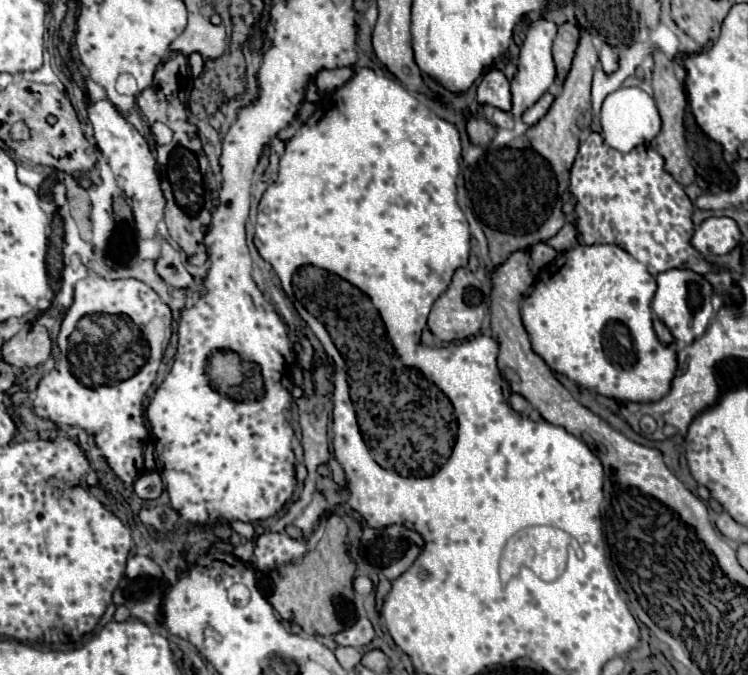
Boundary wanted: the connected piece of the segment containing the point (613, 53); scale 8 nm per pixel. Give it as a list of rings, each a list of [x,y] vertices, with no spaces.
[[[604,42],[602,48],[600,48],[600,64],[602,64],[602,70],[606,74],[616,72],[618,70],[618,50]]]

